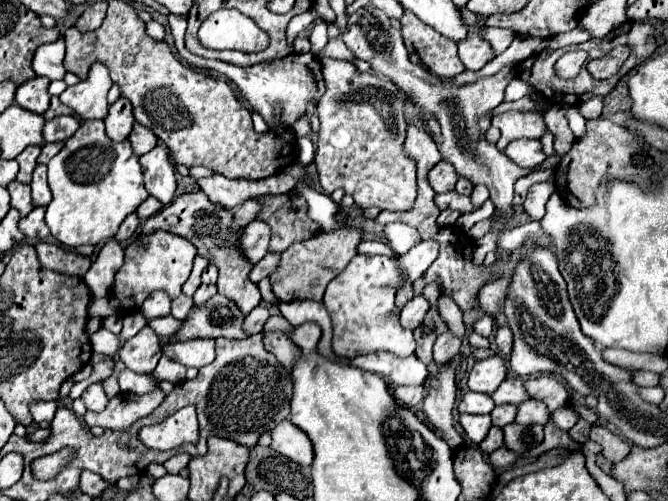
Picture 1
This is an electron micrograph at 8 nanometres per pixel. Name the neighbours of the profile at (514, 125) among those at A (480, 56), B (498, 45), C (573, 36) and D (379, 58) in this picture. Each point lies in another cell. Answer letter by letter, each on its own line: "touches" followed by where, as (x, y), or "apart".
A: apart
B: apart
C: apart
D: touches (497, 148)

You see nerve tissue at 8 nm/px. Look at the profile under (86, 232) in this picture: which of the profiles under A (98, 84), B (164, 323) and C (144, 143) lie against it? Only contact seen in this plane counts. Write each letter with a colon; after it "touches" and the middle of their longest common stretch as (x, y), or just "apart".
A: touches (91, 119)
B: apart
C: touches (131, 148)

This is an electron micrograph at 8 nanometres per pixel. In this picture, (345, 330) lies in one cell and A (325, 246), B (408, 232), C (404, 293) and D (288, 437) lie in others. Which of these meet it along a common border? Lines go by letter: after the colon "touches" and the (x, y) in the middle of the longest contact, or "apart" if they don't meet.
A: touches (337, 274)
B: touches (410, 249)
C: touches (395, 295)
D: apart

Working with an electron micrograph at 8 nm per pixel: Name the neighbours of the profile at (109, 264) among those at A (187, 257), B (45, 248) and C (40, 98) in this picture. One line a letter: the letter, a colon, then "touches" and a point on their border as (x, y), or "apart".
A: touches (117, 271)
B: touches (88, 269)
C: apart

